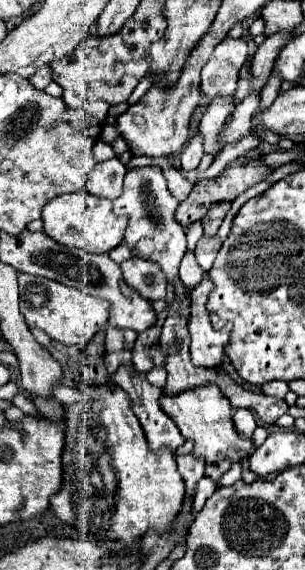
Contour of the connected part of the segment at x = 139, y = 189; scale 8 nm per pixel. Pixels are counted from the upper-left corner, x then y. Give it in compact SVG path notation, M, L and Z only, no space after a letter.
M159 167L129 169L125 175L123 193L121 193L121 197L117 197L113 201L113 211L117 215L129 217L129 225L125 231L125 243L131 249L133 257L153 261L161 267L161 271L167 277L167 283L173 289L173 297L177 301L177 313L189 321L189 317L191 317L189 297L185 295L185 285L179 279L179 265L187 251L187 241L185 241L185 229L175 219L177 207L179 207L179 199L175 199L171 195L171 191L167 189L167 181Z

